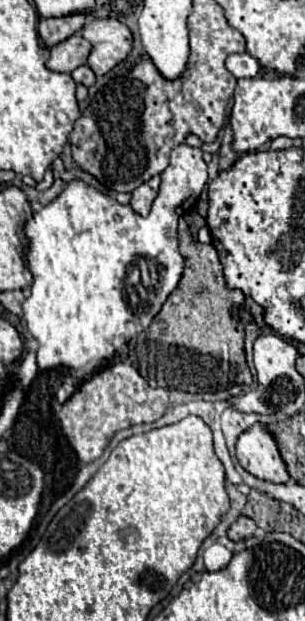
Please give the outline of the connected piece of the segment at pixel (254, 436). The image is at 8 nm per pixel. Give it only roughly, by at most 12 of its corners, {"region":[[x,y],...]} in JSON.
{"region":[[255,422],[239,436],[237,458],[257,478],[279,484],[289,472],[275,436]]}

